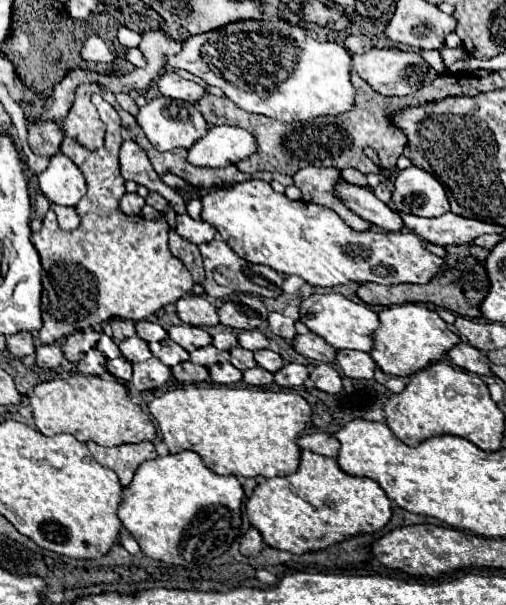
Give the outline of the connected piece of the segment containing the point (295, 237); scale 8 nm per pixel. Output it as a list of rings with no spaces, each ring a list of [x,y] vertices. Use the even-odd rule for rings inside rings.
[[[245,181],[237,183],[233,189],[209,189],[201,195],[203,211],[201,219],[213,225],[223,241],[245,261],[259,263],[275,269],[277,273],[285,275],[299,275],[309,285],[319,287],[335,287],[341,283],[357,281],[357,283],[381,283],[381,285],[393,285],[393,283],[427,283],[433,275],[437,275],[443,269],[443,259],[425,251],[421,239],[411,231],[399,231],[399,233],[387,233],[387,231],[363,231],[357,233],[351,227],[347,227],[339,215],[327,207],[305,203],[305,201],[293,201],[285,197],[283,193],[275,193],[267,181]]]

